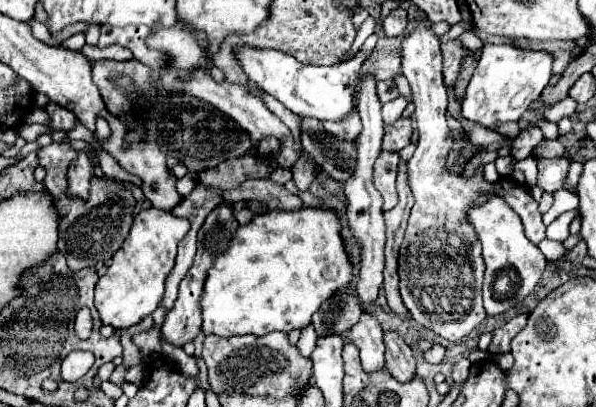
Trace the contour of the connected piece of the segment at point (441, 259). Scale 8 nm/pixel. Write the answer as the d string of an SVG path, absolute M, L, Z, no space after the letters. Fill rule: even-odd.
M418 24L402 46L402 74L410 82L414 94L414 120L420 140L414 156L408 160L408 178L414 194L414 206L404 242L400 246L400 294L404 306L420 326L434 330L446 340L458 342L486 320L486 310L482 304L482 248L474 236L474 230L464 218L464 212L476 198L476 192L498 192L522 218L524 232L534 244L544 240L546 226L542 224L542 214L530 196L530 190L518 184L514 178L502 176L494 184L482 184L482 180L478 180L482 170L478 170L472 180L462 180L460 174L446 166L446 158L452 148L452 136L446 124L448 98L442 78L442 52L438 38L426 24Z

